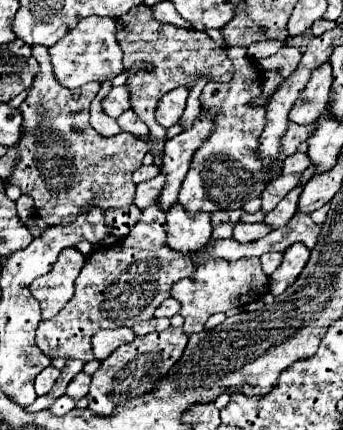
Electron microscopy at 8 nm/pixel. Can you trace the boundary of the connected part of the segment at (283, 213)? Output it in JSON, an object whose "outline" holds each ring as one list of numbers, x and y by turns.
{"outline":[[301,185,295,187,271,213,265,215,263,223,271,225,271,229,279,229,283,225,287,225,287,221,295,215,297,211,297,201,299,201,299,193,301,193]]}

